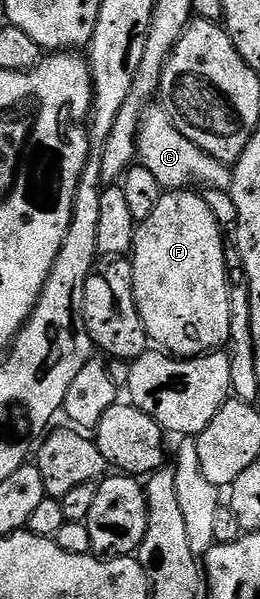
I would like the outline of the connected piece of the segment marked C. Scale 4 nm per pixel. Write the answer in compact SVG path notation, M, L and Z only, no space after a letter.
M146 110L137 134L137 159L140 166L148 169L165 191L180 191L197 185L193 183L202 183L202 188L228 192L229 186L233 183L230 164L220 163L215 157L199 149L199 145L187 141L187 137L183 137L183 133L175 129L168 111L153 110Z

